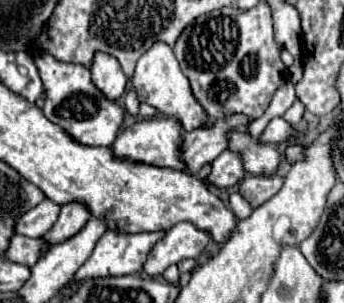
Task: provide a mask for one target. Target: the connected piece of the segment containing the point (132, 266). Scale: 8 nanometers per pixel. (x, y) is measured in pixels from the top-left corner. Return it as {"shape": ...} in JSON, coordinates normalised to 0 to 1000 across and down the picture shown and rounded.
{"shape":[[[311,756],[282,795],[265,848],[218,901],[218,927],[259,914],[328,914],[328,908],[387,908],[416,888],[427,835],[456,802],[474,762],[456,769],[398,769],[358,776]]]}

